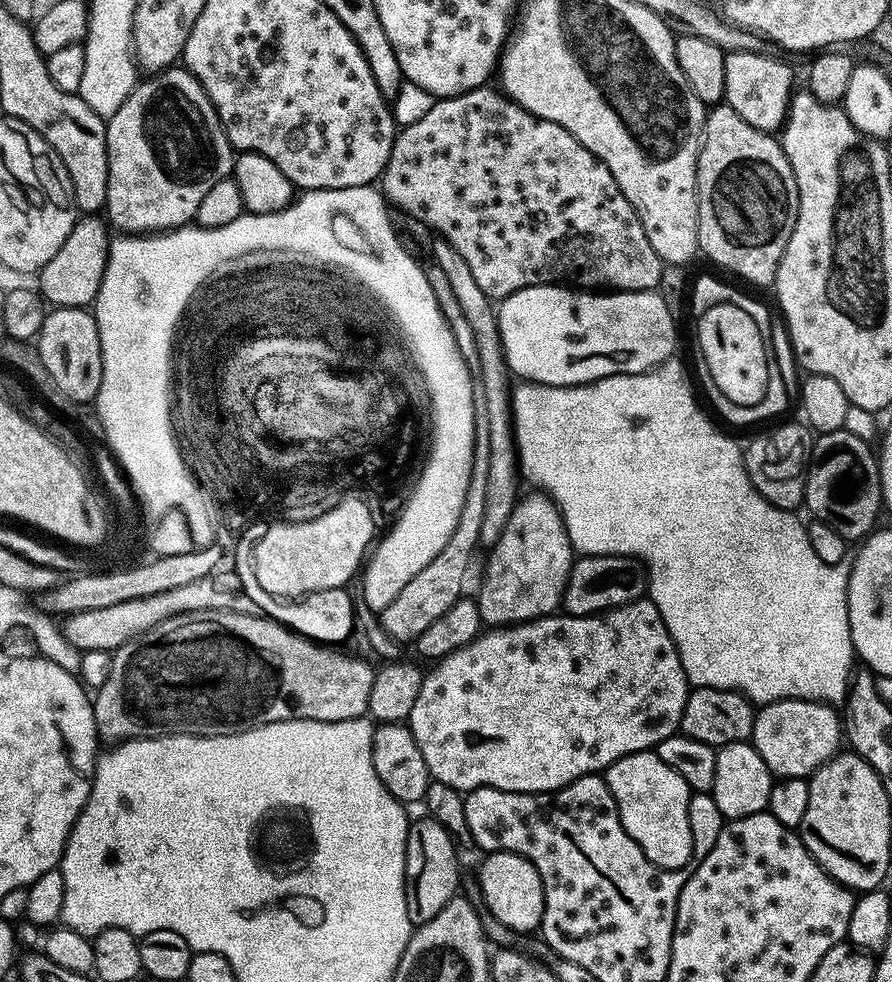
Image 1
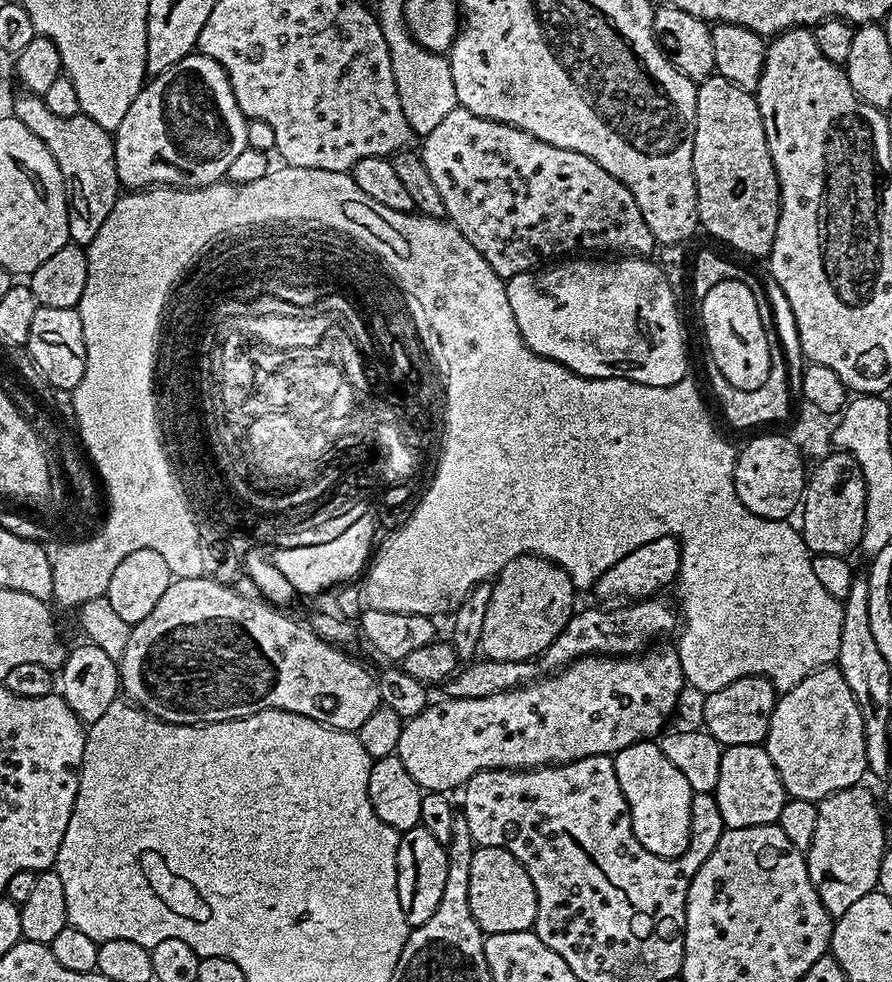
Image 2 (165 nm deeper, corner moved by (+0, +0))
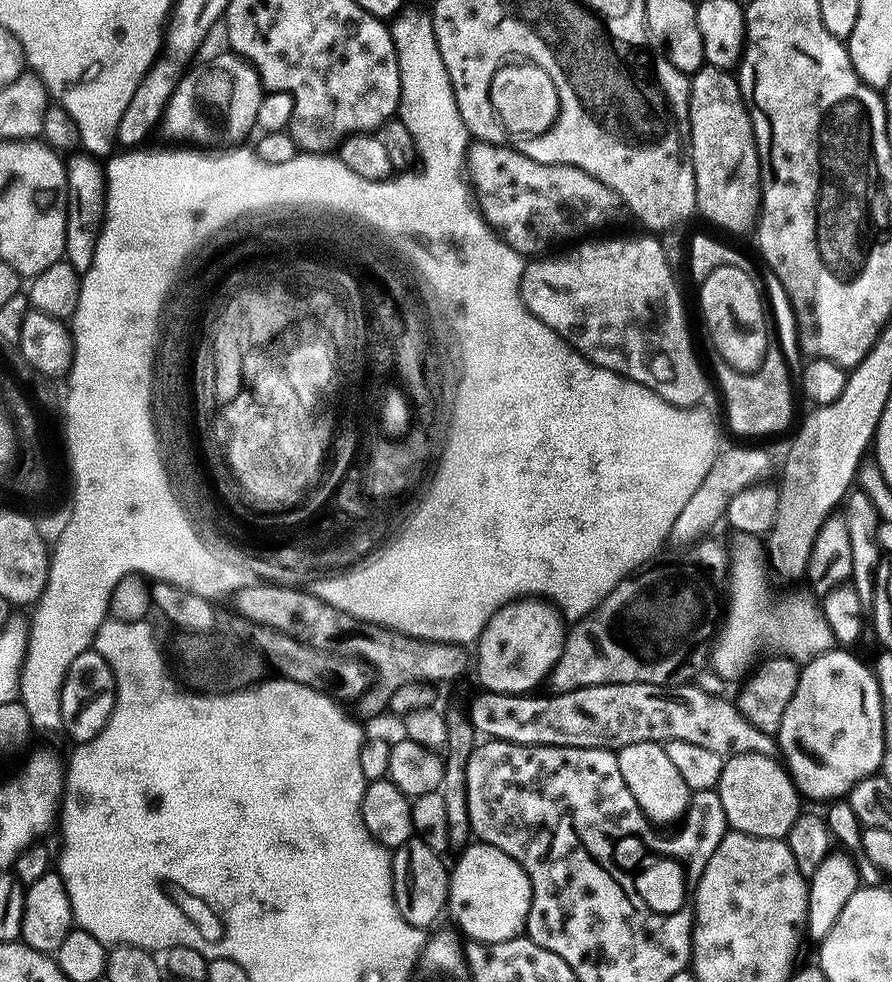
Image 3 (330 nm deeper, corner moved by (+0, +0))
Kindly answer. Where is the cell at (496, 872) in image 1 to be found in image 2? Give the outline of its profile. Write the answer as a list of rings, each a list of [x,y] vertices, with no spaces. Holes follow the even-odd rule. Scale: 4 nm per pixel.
[[[477,847],[470,858],[470,910],[481,932],[527,932],[536,922],[536,891],[518,858],[501,848]]]

